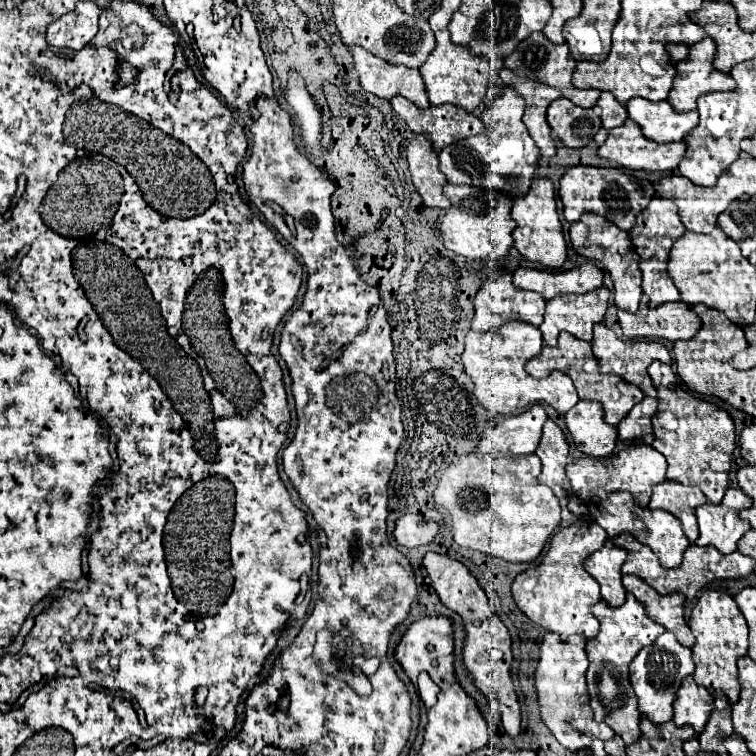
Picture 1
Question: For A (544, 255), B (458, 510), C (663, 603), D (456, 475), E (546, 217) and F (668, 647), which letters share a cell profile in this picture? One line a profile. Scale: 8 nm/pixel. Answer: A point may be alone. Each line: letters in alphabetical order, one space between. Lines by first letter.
A E
B D
C
F

